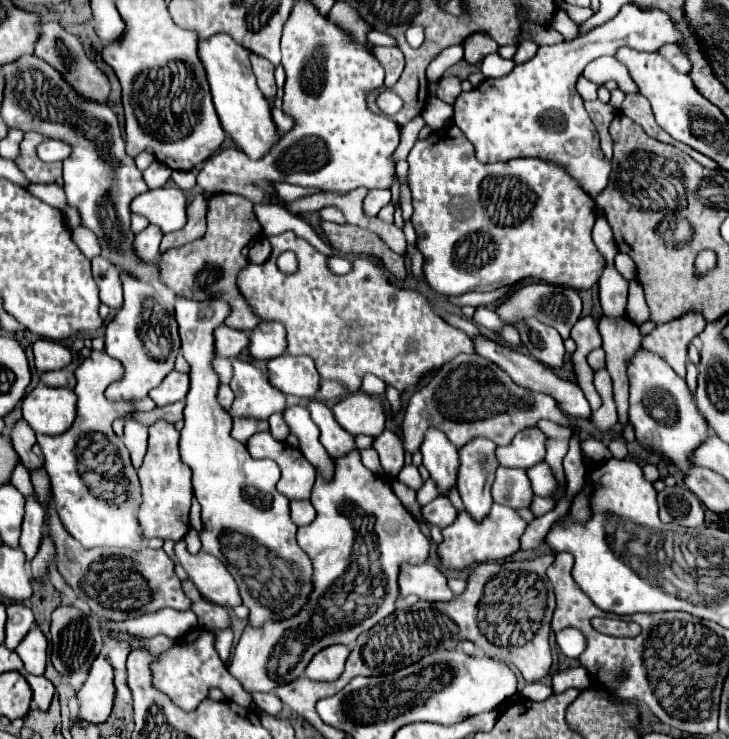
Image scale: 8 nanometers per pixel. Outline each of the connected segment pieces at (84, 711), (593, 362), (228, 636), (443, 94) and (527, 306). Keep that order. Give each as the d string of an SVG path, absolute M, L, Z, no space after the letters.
M98 657L90 669L86 683L78 693L80 713L78 719L86 723L102 723L108 719L112 711L114 699L114 683L112 683L112 667L108 661Z
M594 349L594 351L588 355L588 363L590 363L592 371L604 369L604 367L606 367L606 361L604 361L604 351L602 351L602 349Z
M214 631L216 633L216 651L220 655L220 659L224 663L228 663L228 657L230 657L230 649L232 649L232 631Z
M446 77L446 79L440 79L440 87L438 87L438 99L442 99L444 103L454 103L456 97L460 95L460 79L456 77Z
M528 283L528 285L514 289L508 297L504 297L498 303L496 313L504 323L520 323L528 317L536 317L544 325L558 329L562 339L568 339L570 329L574 327L574 323L578 321L578 317L582 313L582 299L580 299L578 291L570 289L570 287L558 287L558 285L550 285L550 283Z

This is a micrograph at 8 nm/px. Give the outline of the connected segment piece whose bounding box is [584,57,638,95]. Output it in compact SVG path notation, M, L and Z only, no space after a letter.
M598 57L594 59L592 63L586 65L584 69L584 77L594 81L596 85L602 85L606 81L616 81L622 91L628 95L628 93L638 93L636 89L636 83L632 81L626 65L622 65L620 61L616 61L616 57Z

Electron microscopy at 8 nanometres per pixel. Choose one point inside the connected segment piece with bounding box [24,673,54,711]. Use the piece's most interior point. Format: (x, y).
(42, 689)

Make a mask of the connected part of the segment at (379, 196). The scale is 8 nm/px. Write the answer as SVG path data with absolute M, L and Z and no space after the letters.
M370 189L364 199L364 215L376 217L378 211L390 203L390 191L388 189Z

